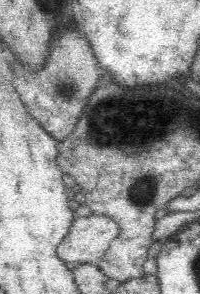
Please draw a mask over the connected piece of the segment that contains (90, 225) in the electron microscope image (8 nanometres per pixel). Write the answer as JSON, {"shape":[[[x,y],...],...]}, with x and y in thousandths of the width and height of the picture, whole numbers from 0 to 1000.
{"shape":[[[375,735],[335,803],[285,837],[285,874],[325,895],[465,895],[525,864],[585,803],[595,765],[540,735]]]}

